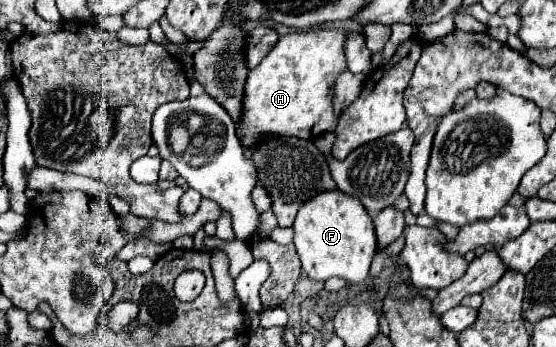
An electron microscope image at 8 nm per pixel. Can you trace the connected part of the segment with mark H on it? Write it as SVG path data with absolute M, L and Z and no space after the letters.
M334 29L288 33L278 39L278 43L272 47L272 51L262 59L262 63L256 69L248 71L244 83L240 127L236 131L244 149L254 149L256 145L260 145L264 139L272 135L316 139L336 129L336 115L332 111L332 89L338 73L346 69L344 41L346 41L346 33Z

